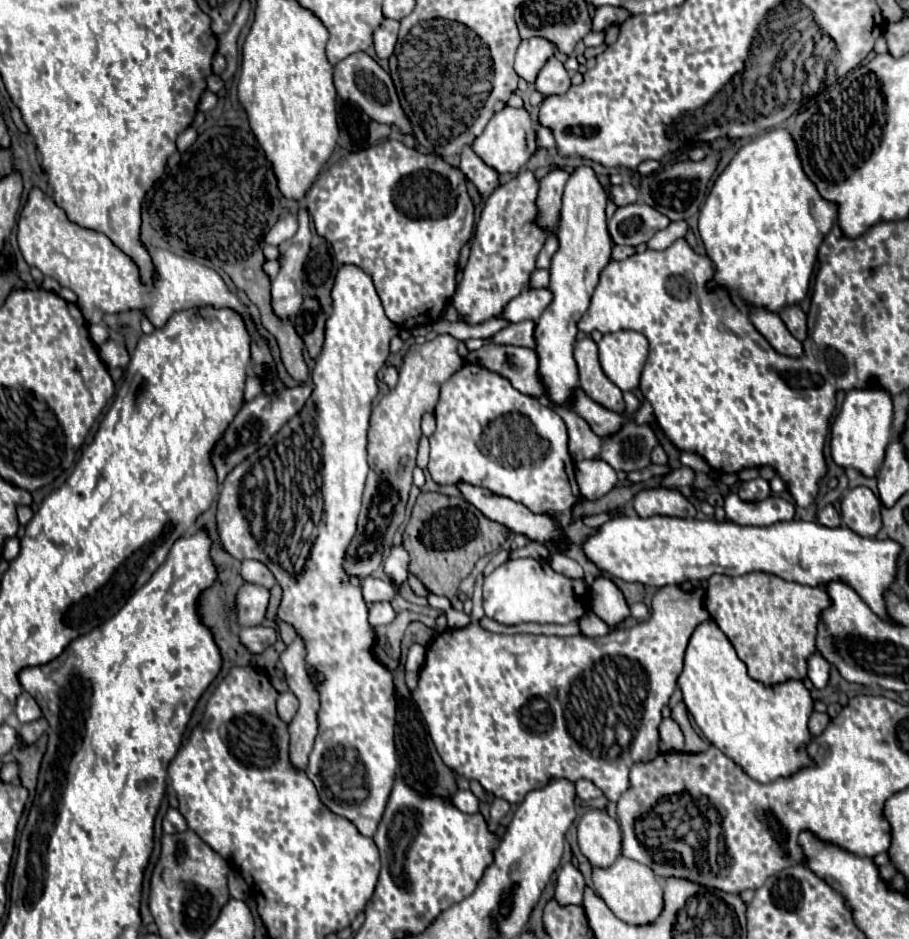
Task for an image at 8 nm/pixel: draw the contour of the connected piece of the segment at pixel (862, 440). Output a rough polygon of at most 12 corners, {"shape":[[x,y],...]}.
{"shape":[[852,388],[832,424],[832,458],[876,476],[892,396]]}

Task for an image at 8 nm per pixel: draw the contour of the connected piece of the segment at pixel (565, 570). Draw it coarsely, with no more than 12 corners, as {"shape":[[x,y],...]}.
{"shape":[[552,554],[550,566],[572,578],[584,578],[582,566],[564,554]]}

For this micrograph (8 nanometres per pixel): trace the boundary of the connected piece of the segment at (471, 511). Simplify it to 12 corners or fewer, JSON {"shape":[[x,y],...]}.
{"shape":[[420,492],[402,546],[454,598],[510,530],[464,498]]}

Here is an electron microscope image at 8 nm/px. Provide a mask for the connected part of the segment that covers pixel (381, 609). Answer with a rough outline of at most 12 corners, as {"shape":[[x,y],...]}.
{"shape":[[390,602],[370,606],[370,626],[390,624],[396,612]]}

